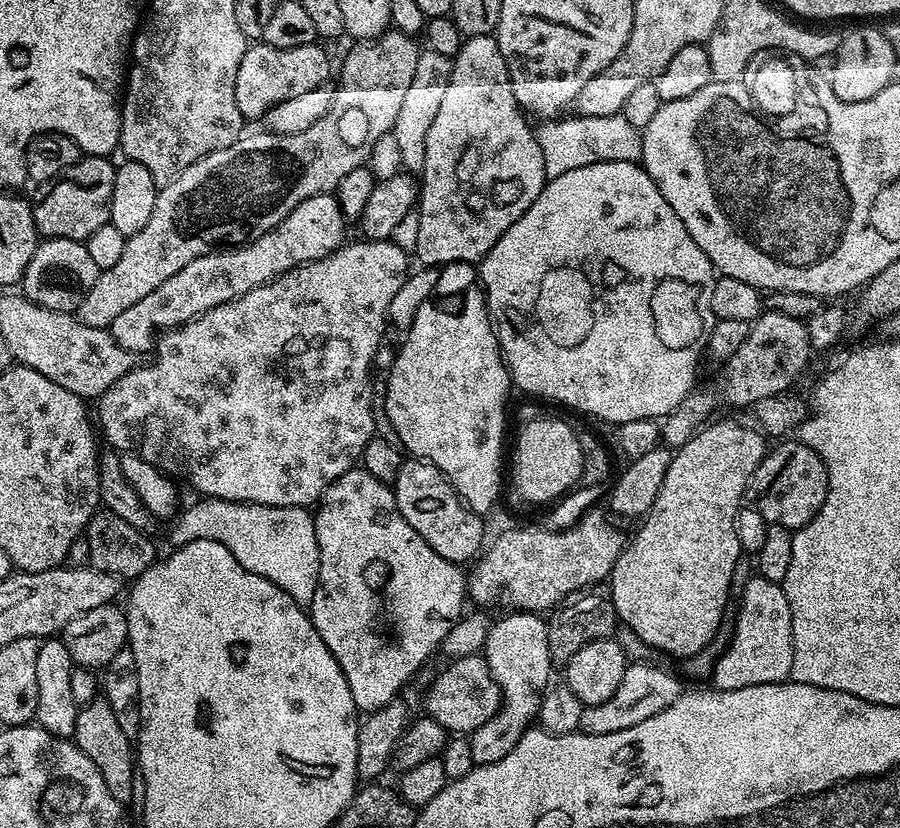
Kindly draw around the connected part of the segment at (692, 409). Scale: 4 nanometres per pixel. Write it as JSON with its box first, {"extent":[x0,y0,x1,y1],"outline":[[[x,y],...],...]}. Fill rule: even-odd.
{"extent":[660,311,814,450],"outline":[[[761,311],[760,317],[748,326],[746,339],[738,346],[729,360],[723,361],[720,373],[713,384],[705,388],[693,387],[692,391],[674,406],[660,420],[660,438],[663,447],[675,450],[690,442],[705,424],[717,415],[719,408],[747,409],[761,398],[774,398],[785,395],[788,388],[804,372],[808,359],[814,355],[811,342],[808,341],[808,329],[805,321],[795,320],[781,312]]]}

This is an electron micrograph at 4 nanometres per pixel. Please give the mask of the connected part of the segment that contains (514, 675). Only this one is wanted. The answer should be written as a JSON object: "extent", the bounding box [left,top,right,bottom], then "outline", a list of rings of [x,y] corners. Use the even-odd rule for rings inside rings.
{"extent":[470,610,554,764],"outline":[[[512,610],[507,613],[500,621],[493,623],[488,629],[488,637],[482,649],[484,661],[490,666],[490,674],[494,682],[498,682],[500,687],[500,709],[482,726],[478,726],[470,736],[470,750],[474,753],[474,762],[478,764],[493,764],[502,762],[514,746],[523,738],[530,725],[537,719],[540,711],[540,699],[550,687],[548,679],[552,676],[554,665],[550,658],[550,646],[548,645],[548,625],[543,615],[534,612],[521,612]]]}

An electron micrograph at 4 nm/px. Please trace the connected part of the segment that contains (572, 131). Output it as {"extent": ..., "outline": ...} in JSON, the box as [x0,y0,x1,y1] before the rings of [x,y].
{"extent":[534,114,642,180],"outline":[[[572,114],[569,120],[565,118],[548,118],[543,122],[535,125],[534,131],[536,133],[536,141],[538,147],[542,150],[542,162],[546,166],[546,174],[548,180],[558,178],[558,174],[566,174],[566,170],[578,170],[578,166],[590,166],[591,164],[597,164],[598,162],[630,162],[631,164],[637,163],[642,157],[642,132],[641,129],[630,126],[630,122],[626,122],[624,116],[581,116],[579,114]]]}

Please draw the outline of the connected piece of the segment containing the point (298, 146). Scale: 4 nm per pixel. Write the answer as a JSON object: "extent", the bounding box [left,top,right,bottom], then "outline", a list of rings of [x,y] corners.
{"extent":[78,30,420,329],"outline":[[[389,30],[374,40],[353,43],[353,48],[344,56],[344,65],[340,68],[340,85],[335,85],[330,110],[326,110],[326,114],[322,114],[322,118],[318,118],[310,130],[302,130],[302,134],[274,134],[263,130],[252,132],[249,136],[247,133],[243,138],[234,140],[230,146],[206,154],[186,166],[186,170],[171,177],[157,191],[150,222],[146,222],[138,234],[127,237],[122,258],[118,258],[115,266],[103,269],[94,286],[90,286],[90,294],[82,298],[78,309],[80,320],[86,322],[86,326],[111,329],[118,314],[130,310],[134,302],[142,302],[146,294],[154,294],[154,290],[158,290],[166,278],[174,278],[174,274],[190,266],[194,258],[202,258],[225,248],[239,248],[242,244],[258,239],[278,226],[278,222],[282,222],[286,214],[298,206],[298,202],[311,196],[331,193],[342,182],[342,178],[350,174],[350,170],[365,167],[372,159],[378,138],[391,132],[396,124],[406,91],[413,84],[420,53],[419,45],[415,44],[413,37],[395,30]]]}

